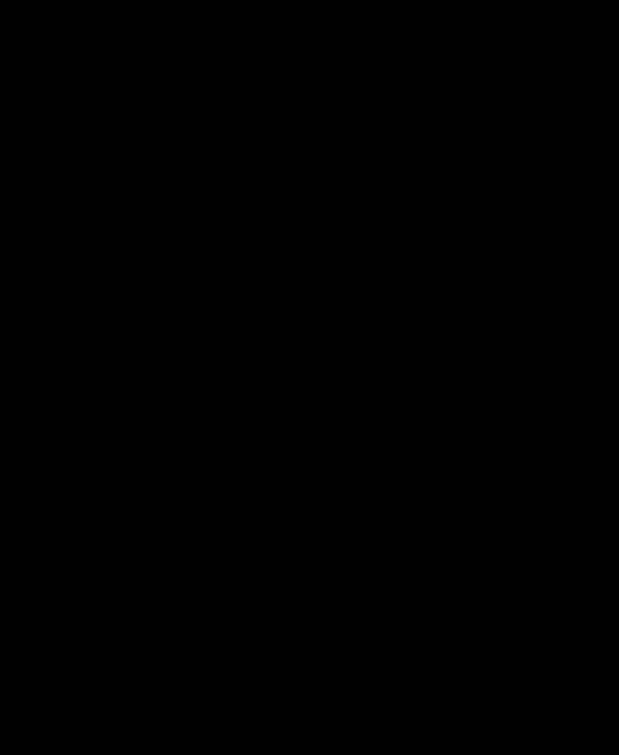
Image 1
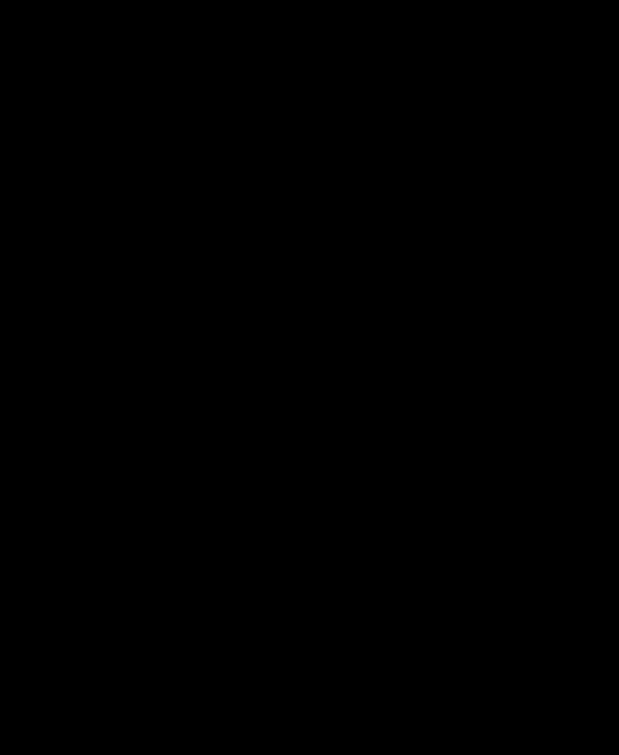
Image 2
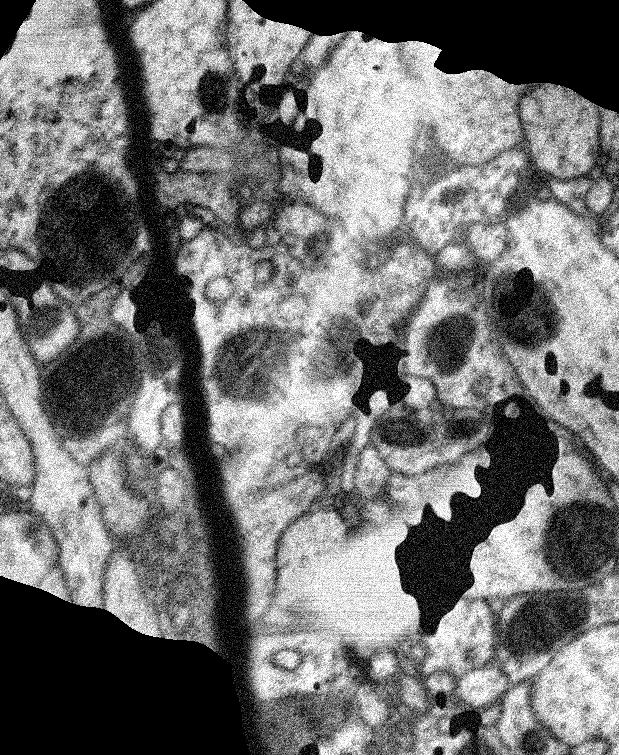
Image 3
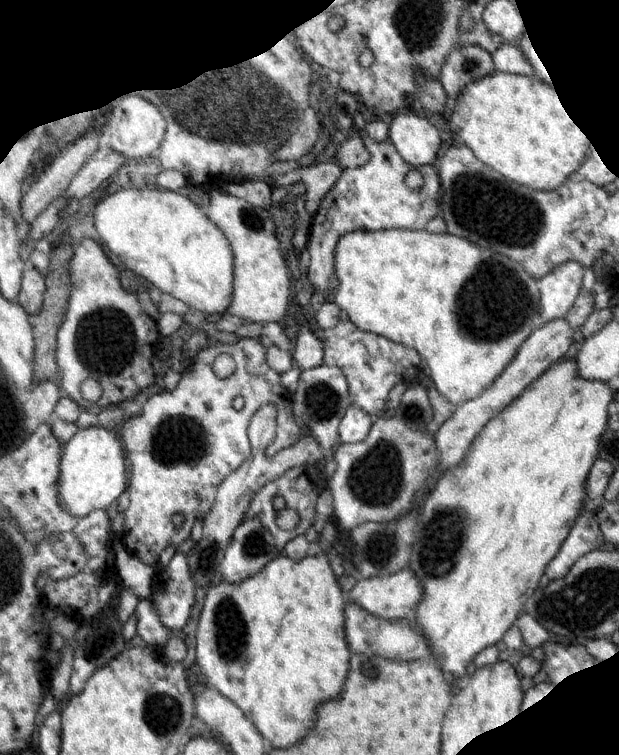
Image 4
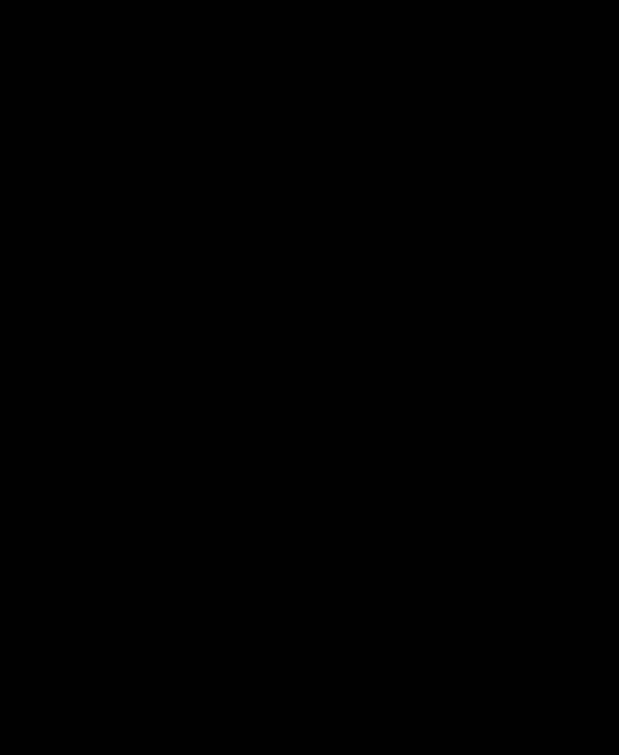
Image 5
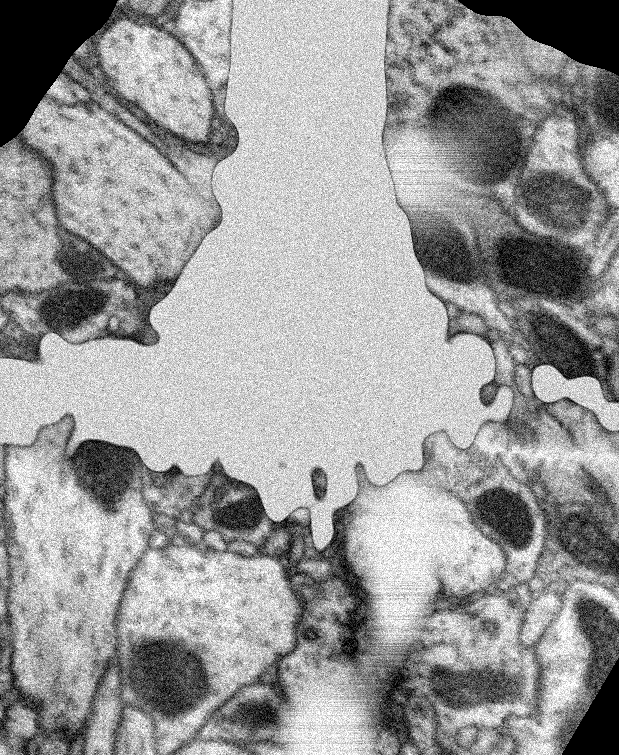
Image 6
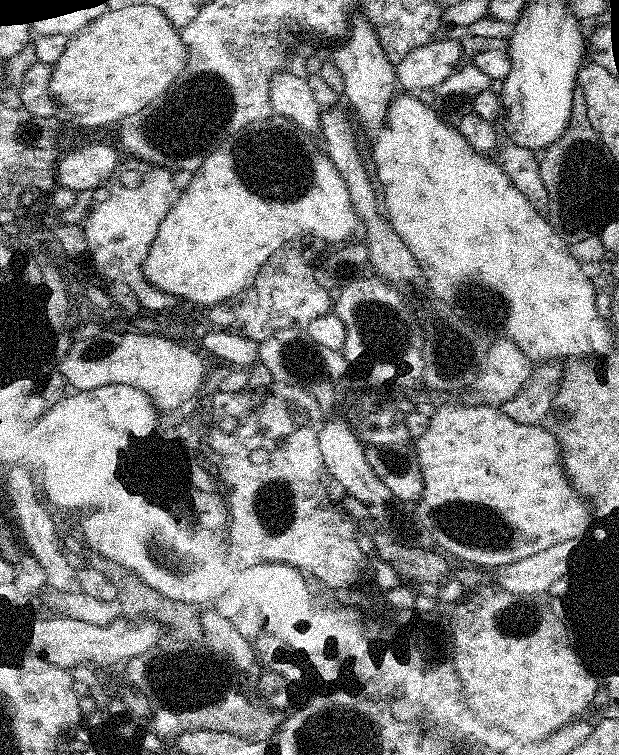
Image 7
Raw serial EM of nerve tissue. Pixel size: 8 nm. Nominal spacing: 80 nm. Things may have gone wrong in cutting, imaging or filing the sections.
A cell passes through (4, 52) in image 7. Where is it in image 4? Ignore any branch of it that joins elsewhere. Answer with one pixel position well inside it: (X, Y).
(501, 17)

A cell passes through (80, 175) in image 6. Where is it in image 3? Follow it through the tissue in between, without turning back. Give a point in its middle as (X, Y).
(354, 155)

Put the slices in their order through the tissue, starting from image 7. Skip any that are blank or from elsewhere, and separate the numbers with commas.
7, 4, 3, 6

